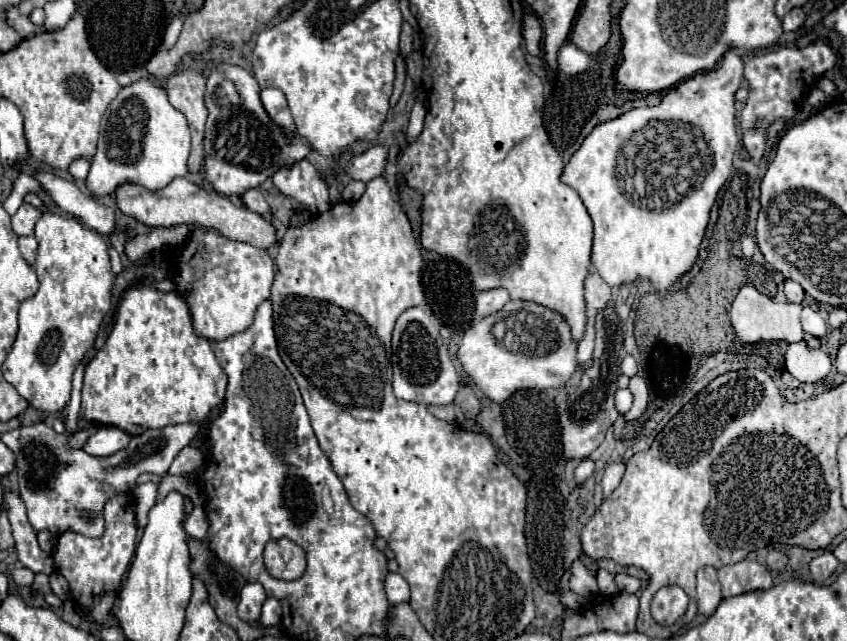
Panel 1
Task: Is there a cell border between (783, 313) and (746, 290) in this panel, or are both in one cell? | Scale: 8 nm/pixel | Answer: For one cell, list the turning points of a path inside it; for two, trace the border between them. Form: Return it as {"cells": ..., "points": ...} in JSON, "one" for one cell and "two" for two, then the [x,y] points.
{"cells":"one","points":[[765,307]]}

